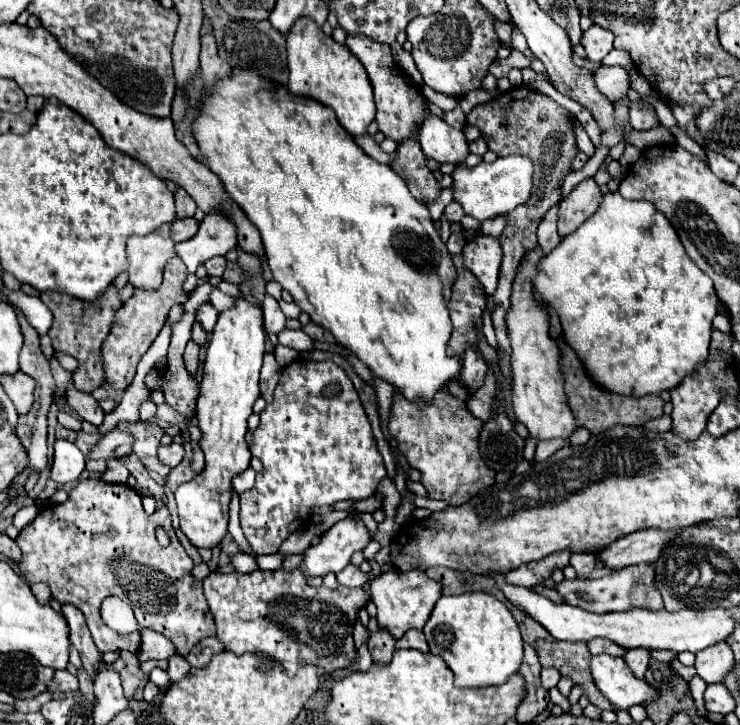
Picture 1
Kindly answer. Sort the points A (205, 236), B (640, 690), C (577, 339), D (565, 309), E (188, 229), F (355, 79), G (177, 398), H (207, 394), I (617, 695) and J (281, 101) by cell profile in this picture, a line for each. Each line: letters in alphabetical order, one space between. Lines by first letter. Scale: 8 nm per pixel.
A
B I
C D
E
F
G
H
J

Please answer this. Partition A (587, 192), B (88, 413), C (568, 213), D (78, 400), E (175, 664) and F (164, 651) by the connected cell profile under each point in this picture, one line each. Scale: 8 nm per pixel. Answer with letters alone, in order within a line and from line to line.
A C
B D
E
F

